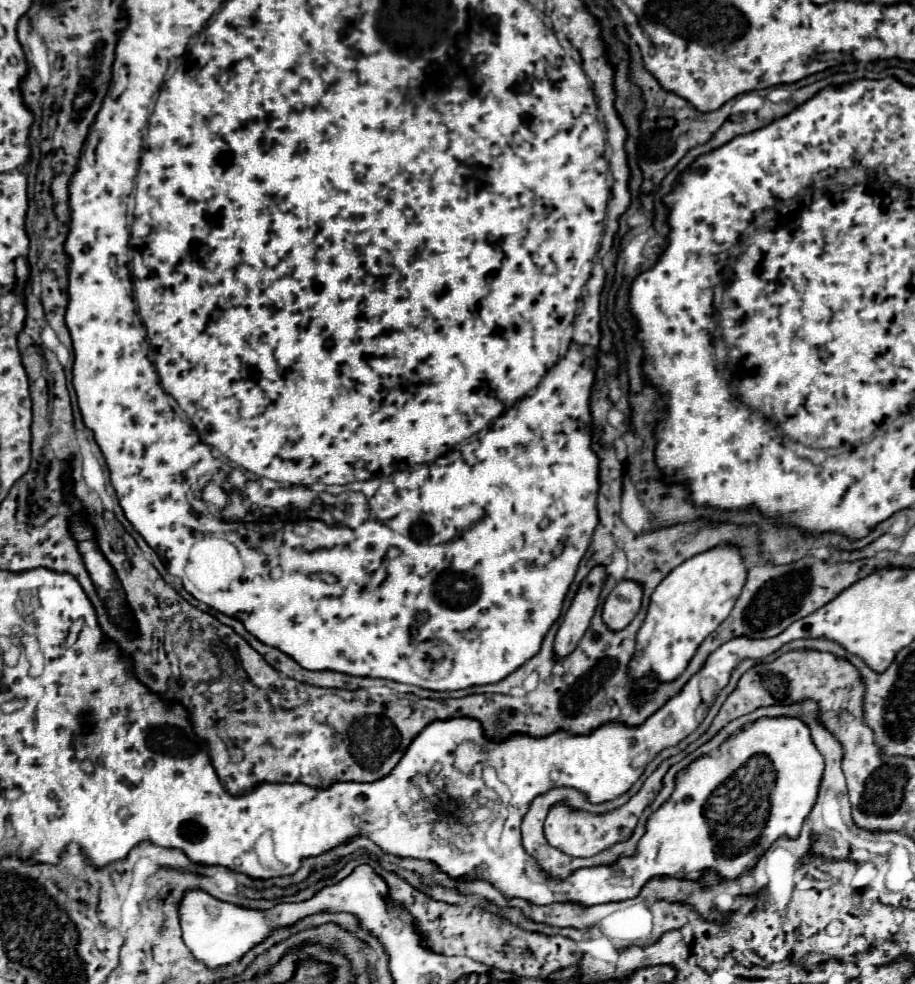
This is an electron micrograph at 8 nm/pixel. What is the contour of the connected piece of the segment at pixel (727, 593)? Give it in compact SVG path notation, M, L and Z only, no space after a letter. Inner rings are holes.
M720 544L688 558L660 582L650 598L646 620L638 630L636 654L630 662L632 676L640 680L640 690L656 686L648 678L650 672L662 682L670 682L684 672L700 642L732 612L746 578L748 562L744 560L742 550L734 544Z

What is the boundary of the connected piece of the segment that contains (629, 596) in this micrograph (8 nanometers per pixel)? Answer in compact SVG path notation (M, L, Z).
M622 580L608 594L602 618L610 630L622 630L638 614L640 604L642 604L640 586L636 586L636 582Z

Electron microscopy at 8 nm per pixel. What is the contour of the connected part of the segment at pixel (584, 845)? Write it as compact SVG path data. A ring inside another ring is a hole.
M672 758L664 760L642 784L642 788L638 790L638 794L634 794L624 806L620 806L618 810L612 810L612 812L606 812L606 814L592 814L592 812L584 812L584 810L578 810L578 808L572 808L568 806L566 802L556 802L556 806L552 806L552 810L548 812L548 818L544 822L544 836L546 840L570 854L570 856L594 856L598 852L602 852L604 848L616 844L618 840L626 840L630 838L636 822L638 822L638 816L642 814L642 810L652 802L652 798L658 794L658 790L662 788L662 776L666 774L666 770L672 766Z

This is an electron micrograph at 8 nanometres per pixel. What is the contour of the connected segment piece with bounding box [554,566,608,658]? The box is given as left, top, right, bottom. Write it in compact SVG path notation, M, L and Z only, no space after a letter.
M594 566L590 570L590 574L582 580L582 584L564 616L564 622L556 634L554 652L558 658L568 656L576 648L576 642L588 630L592 614L596 612L596 606L598 606L600 592L604 588L604 578L608 578L606 566Z

